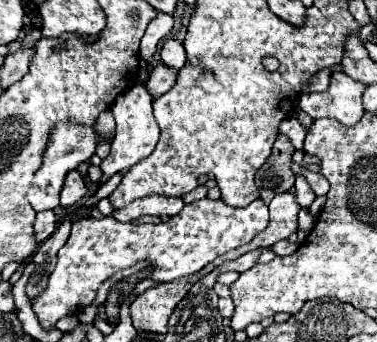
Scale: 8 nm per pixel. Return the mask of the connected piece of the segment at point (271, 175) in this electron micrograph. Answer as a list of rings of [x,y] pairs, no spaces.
[[[278,135],[272,147],[272,155],[256,173],[256,185],[260,189],[260,199],[270,205],[278,193],[288,193],[294,185],[294,173],[290,169],[294,145],[286,135]]]

